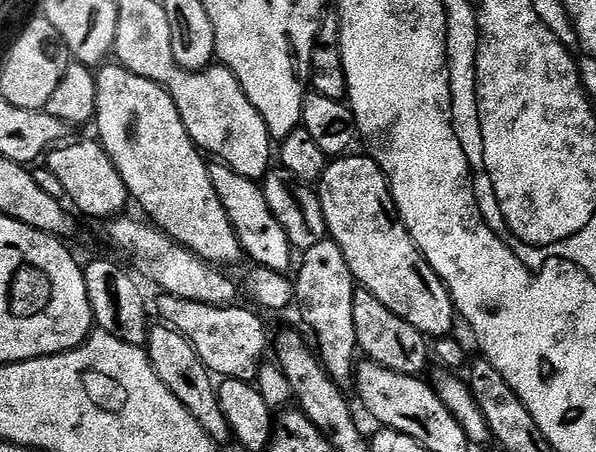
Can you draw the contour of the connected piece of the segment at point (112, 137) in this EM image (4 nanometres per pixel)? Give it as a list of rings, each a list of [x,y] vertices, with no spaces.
[[[120,65],[107,66],[102,66],[96,72],[96,138],[107,157],[111,157],[115,169],[119,169],[119,177],[123,177],[123,185],[127,185],[130,200],[134,204],[138,203],[149,214],[146,215],[148,222],[175,240],[179,246],[187,248],[207,263],[222,269],[232,268],[232,263],[243,259],[241,242],[223,209],[223,201],[219,201],[219,193],[215,193],[215,185],[211,185],[206,156],[187,133],[175,101],[155,81],[147,81],[147,77],[139,77]]]

